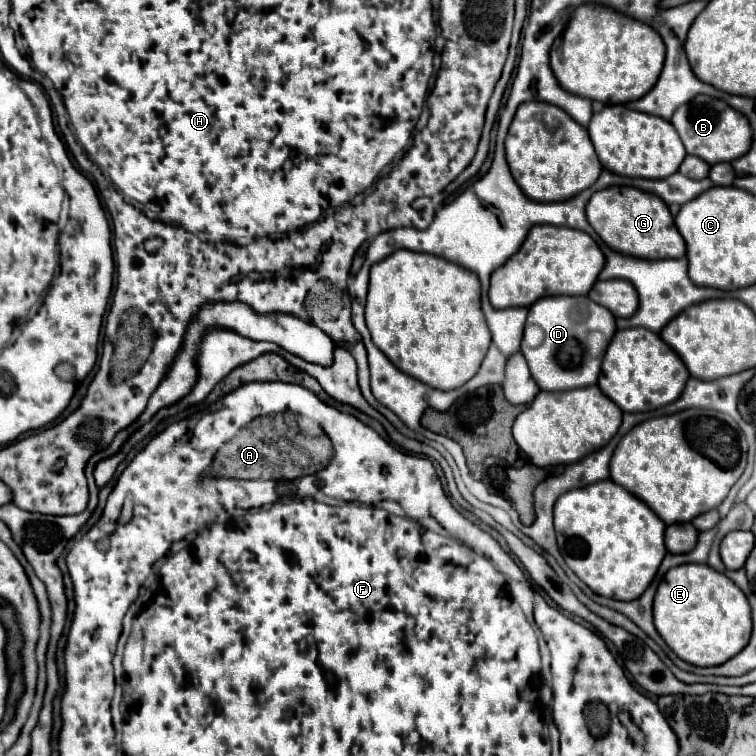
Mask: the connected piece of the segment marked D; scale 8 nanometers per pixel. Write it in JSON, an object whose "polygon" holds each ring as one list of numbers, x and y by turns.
{"polygon":[[555,295,543,297,529,307,521,352,523,353,535,383,545,391,565,391,577,387,589,387,597,383,601,371,601,357,591,357,587,351,587,331,601,331,605,337,615,333,615,317,609,309,593,303,589,297]]}

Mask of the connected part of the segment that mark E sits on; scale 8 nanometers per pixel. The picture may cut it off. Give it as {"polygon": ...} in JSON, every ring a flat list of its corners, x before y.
{"polygon":[[683,563,669,569,653,601,655,627,669,649,683,661,713,667,737,655,751,635,751,607,745,593,709,565]]}

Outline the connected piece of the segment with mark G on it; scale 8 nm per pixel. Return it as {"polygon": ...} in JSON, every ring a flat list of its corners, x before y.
{"polygon":[[635,187,601,189,587,203,587,219,599,237,617,253,627,253,641,259,685,257,685,241,681,239,667,205,653,193]]}

